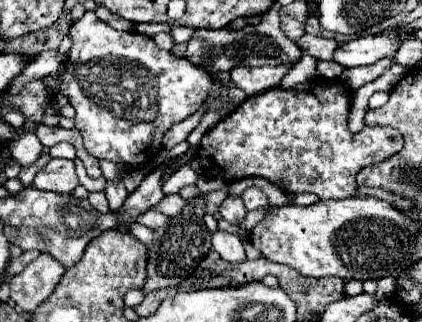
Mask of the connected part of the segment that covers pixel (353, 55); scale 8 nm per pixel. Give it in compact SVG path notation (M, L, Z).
M388 30L376 36L366 36L366 38L356 38L346 44L340 44L334 50L334 62L338 62L344 68L354 68L354 66L366 66L374 64L382 56L394 56L396 50L400 48L402 40L396 36L396 30Z

